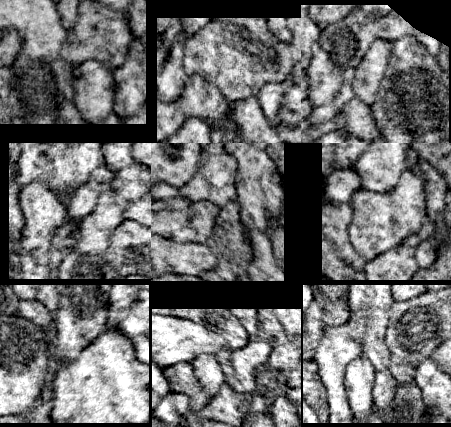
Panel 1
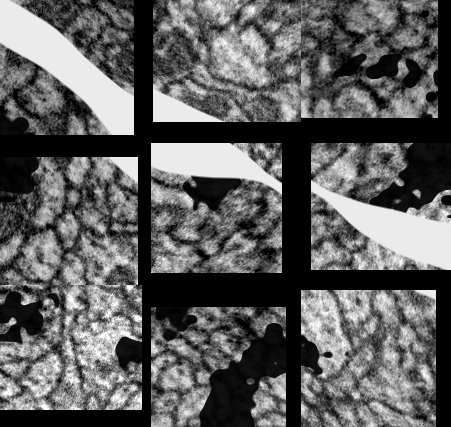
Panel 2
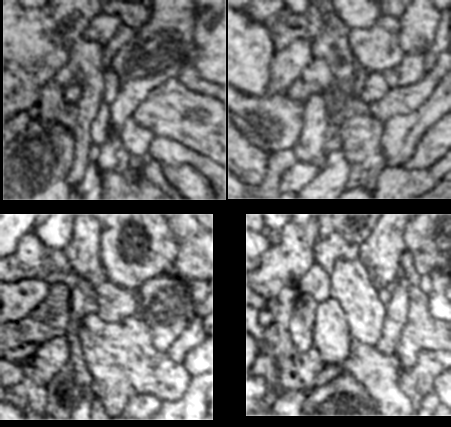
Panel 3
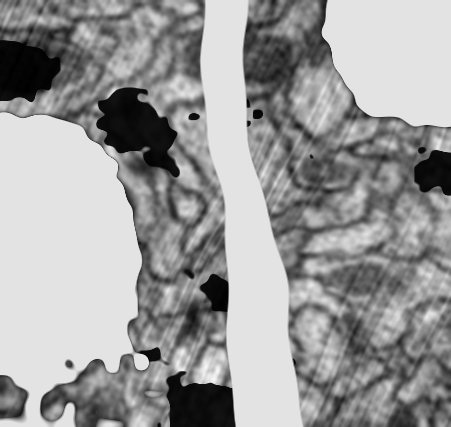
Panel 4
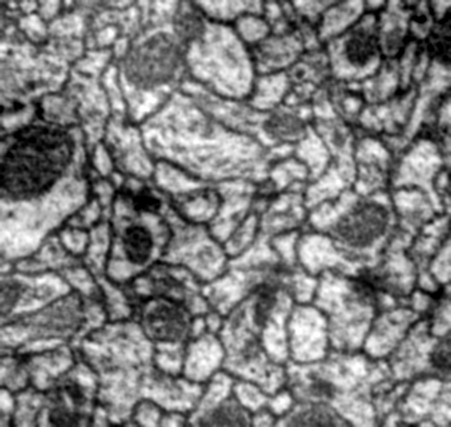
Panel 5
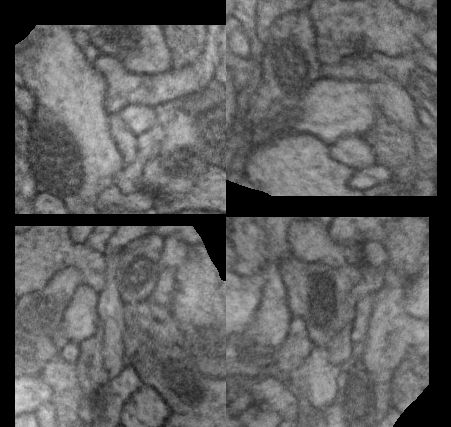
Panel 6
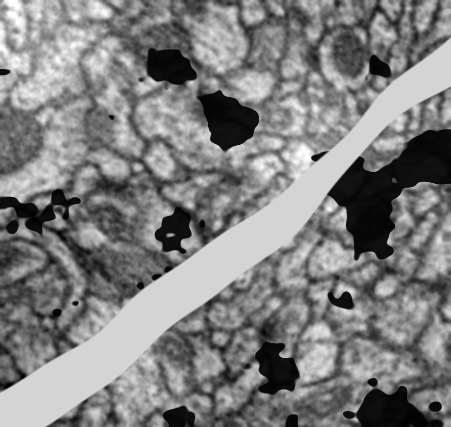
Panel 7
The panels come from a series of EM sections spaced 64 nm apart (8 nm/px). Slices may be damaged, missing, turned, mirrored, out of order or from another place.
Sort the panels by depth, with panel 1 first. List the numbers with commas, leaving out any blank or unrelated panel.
1, 2, 3, 4, 5, 6, 7

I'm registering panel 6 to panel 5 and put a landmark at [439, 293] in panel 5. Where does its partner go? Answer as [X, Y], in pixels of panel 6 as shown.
[402, 294]

